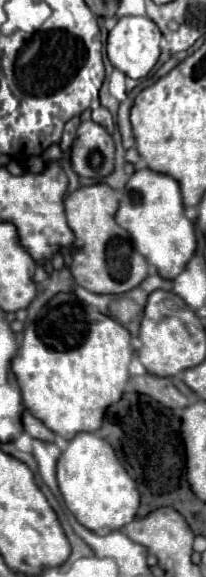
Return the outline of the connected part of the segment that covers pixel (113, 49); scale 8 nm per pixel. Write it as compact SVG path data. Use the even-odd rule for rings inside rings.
M125 16L121 18L115 28L107 36L107 56L113 68L121 70L125 76L139 80L145 78L151 68L159 60L159 42L161 42L161 32L153 20L147 16Z

